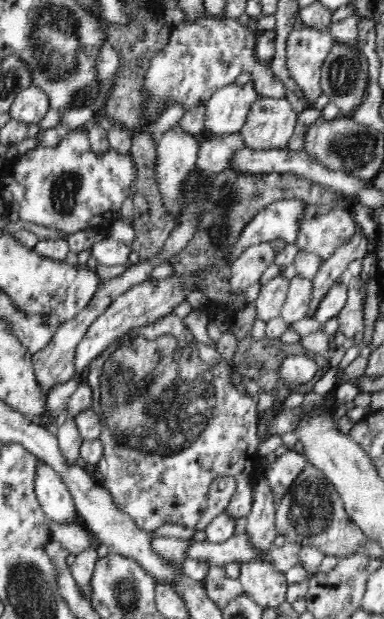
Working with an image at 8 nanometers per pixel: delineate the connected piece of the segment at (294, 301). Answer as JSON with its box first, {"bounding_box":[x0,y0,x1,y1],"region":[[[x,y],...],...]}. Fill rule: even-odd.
{"bounding_box":[281,275,312,323],"region":[[[296,275],[290,280],[287,297],[281,310],[285,323],[307,317],[312,301],[312,280]]]}

